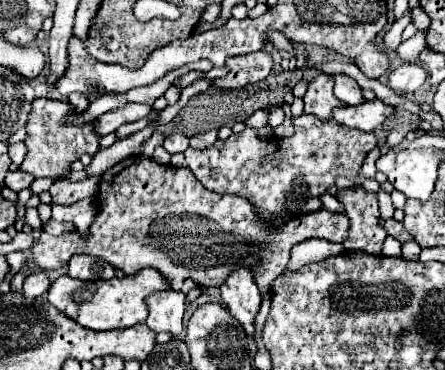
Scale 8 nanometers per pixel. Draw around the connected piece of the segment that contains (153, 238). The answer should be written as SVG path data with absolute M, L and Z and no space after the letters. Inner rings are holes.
M143 155L129 157L117 163L115 167L111 167L109 171L105 171L99 189L95 193L95 201L97 201L97 213L87 235L83 235L79 229L65 231L59 237L41 233L41 237L33 243L29 259L41 271L61 269L75 253L89 253L111 263L115 269L121 269L125 275L135 275L145 267L153 267L169 281L169 285L173 285L173 289L179 291L185 279L193 279L203 287L217 287L219 281L225 281L233 269L259 263L259 267L255 269L255 283L261 295L265 297L265 293L271 287L271 281L287 267L293 245L311 237L343 243L349 231L349 219L345 215L331 213L327 209L319 209L317 213L307 213L303 217L291 219L281 227L265 225L255 217L253 207L249 205L247 199L233 197L233 195L217 195L205 189L197 181L197 177L193 177L189 167L159 165Z

